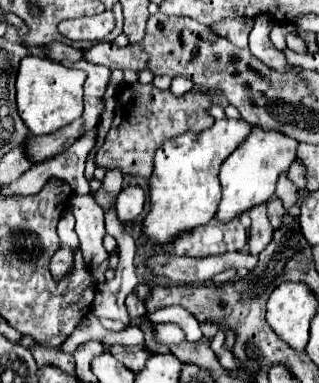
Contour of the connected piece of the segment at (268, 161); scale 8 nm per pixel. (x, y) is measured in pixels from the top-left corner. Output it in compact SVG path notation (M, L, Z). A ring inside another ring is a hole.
M252 126L250 136L224 160L220 168L222 202L218 206L216 218L220 222L228 222L238 214L248 212L252 206L268 202L274 196L280 174L288 172L290 164L296 160L296 150L298 150L298 140L276 130L264 130L260 126Z

